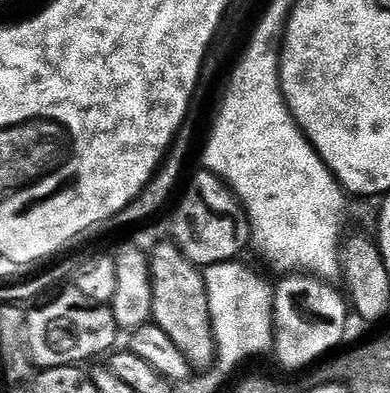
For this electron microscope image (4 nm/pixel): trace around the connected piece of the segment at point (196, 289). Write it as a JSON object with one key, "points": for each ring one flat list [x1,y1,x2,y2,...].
{"points":[[163,241,152,250,150,281,154,291,151,306,153,321,158,324,187,322,192,329,184,335,185,341,206,342,208,336,198,327,199,315,210,312,206,299,206,279,203,271,189,262,173,241]]}

